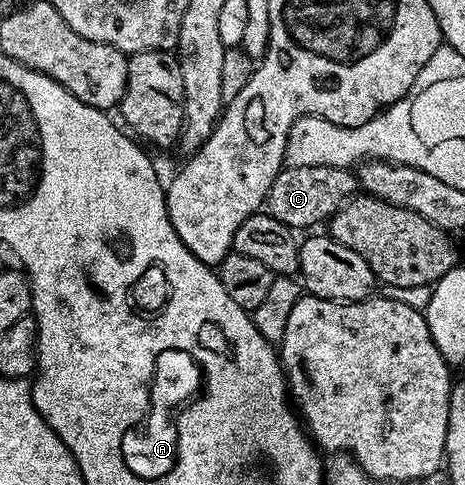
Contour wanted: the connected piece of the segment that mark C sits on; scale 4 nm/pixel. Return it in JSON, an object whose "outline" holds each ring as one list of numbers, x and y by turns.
{"outline":[[321,165,320,167,286,167,283,173,273,174,274,182,270,188,270,194,266,196,265,208,280,223,287,225,289,229,301,231,317,221,325,222,333,217,334,213,342,209,343,205,359,192,360,186,355,170,345,165]]}

